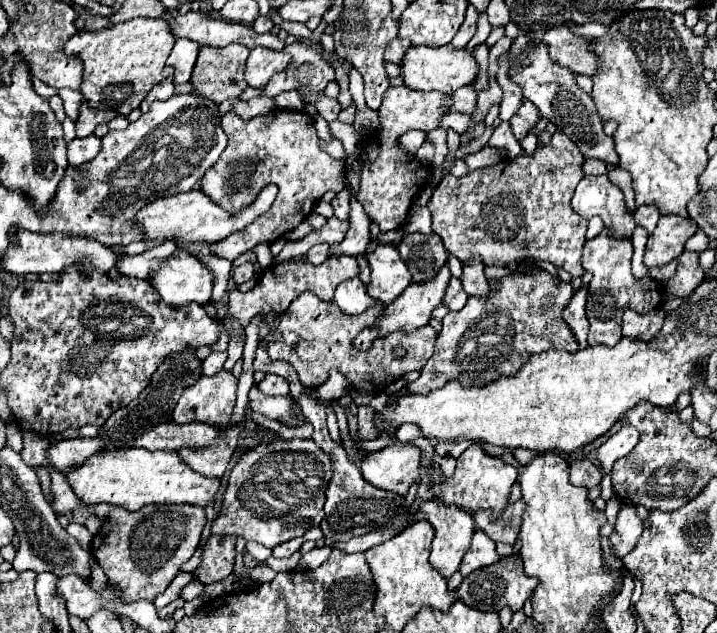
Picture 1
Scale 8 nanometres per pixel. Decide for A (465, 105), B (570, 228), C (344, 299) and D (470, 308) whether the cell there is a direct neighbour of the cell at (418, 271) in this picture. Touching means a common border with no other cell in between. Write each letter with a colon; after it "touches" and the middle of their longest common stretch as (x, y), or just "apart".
A: apart
B: touches (441, 240)
C: apart
D: apart

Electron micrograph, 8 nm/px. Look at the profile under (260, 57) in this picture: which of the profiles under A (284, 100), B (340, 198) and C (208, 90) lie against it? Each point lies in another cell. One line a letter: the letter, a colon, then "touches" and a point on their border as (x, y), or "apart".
A: apart
B: apart
C: touches (245, 68)

